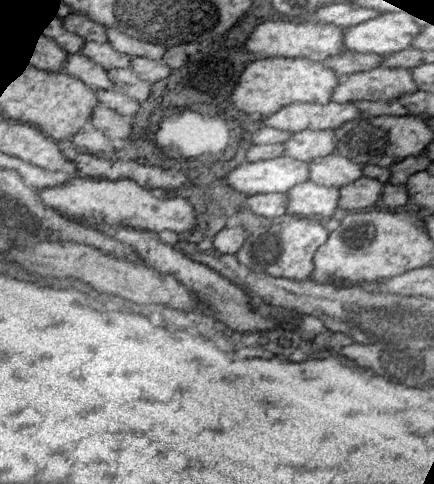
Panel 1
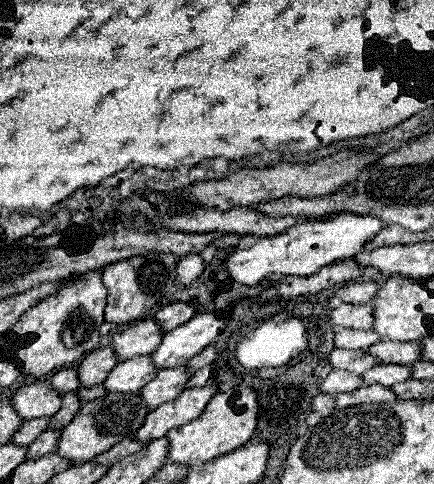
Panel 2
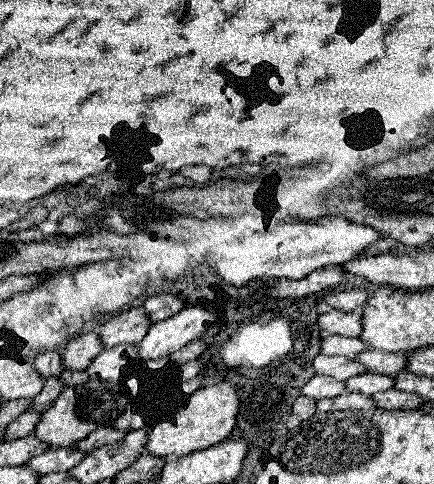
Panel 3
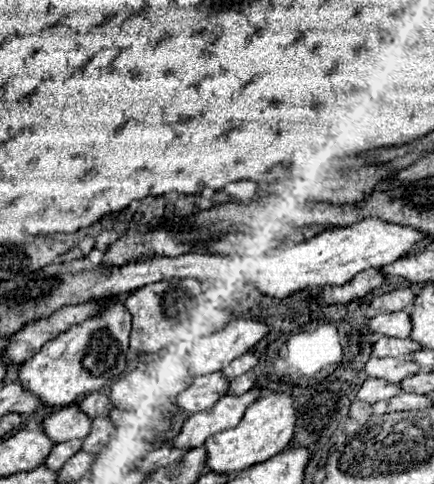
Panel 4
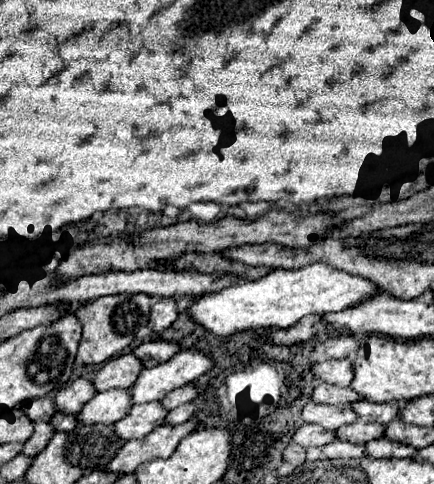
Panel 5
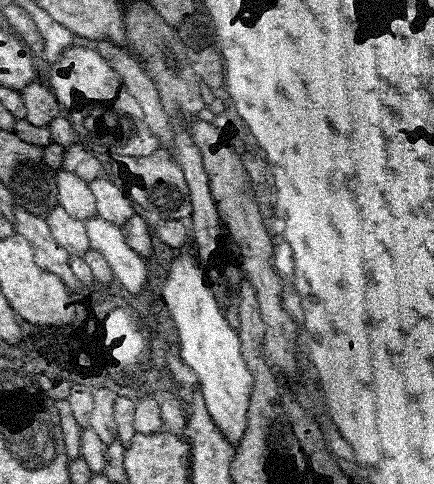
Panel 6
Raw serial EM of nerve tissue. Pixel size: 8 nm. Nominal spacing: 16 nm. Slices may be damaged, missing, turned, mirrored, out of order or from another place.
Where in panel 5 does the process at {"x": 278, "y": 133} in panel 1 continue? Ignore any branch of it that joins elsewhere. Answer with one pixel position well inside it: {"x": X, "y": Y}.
{"x": 179, "y": 416}

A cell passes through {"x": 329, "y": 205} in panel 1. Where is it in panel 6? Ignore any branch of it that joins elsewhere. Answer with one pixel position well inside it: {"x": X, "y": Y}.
{"x": 111, "y": 205}

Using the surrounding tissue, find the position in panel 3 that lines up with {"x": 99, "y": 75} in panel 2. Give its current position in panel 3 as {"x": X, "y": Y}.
{"x": 86, "y": 73}

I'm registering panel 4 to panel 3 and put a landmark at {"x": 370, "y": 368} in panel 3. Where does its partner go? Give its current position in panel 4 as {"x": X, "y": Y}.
{"x": 421, "y": 367}

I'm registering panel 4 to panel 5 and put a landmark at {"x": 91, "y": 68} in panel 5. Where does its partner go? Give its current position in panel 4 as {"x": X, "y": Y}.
{"x": 115, "y": 59}

